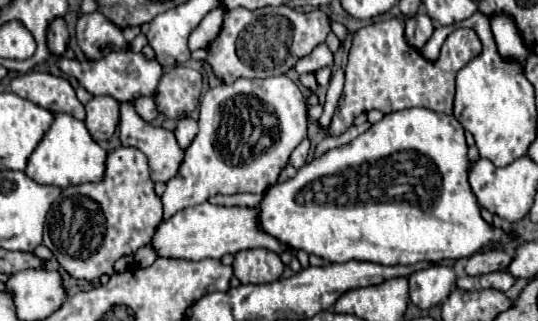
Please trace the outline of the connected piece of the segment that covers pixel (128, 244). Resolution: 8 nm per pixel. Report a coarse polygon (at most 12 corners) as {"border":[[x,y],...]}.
{"border":[[145,153],[51,205],[43,243],[77,279],[151,241],[163,221]]}

